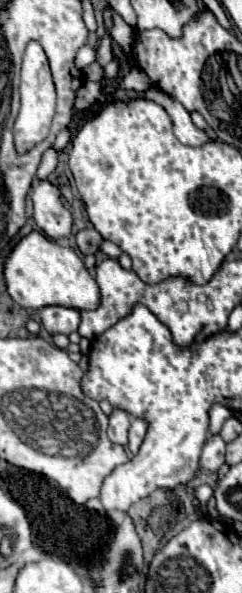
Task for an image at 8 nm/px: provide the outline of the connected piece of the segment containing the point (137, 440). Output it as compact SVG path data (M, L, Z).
M132 417L132 425L130 425L130 431L128 431L128 437L130 437L130 451L132 453L138 453L144 437L146 437L146 421L142 421L140 417Z

